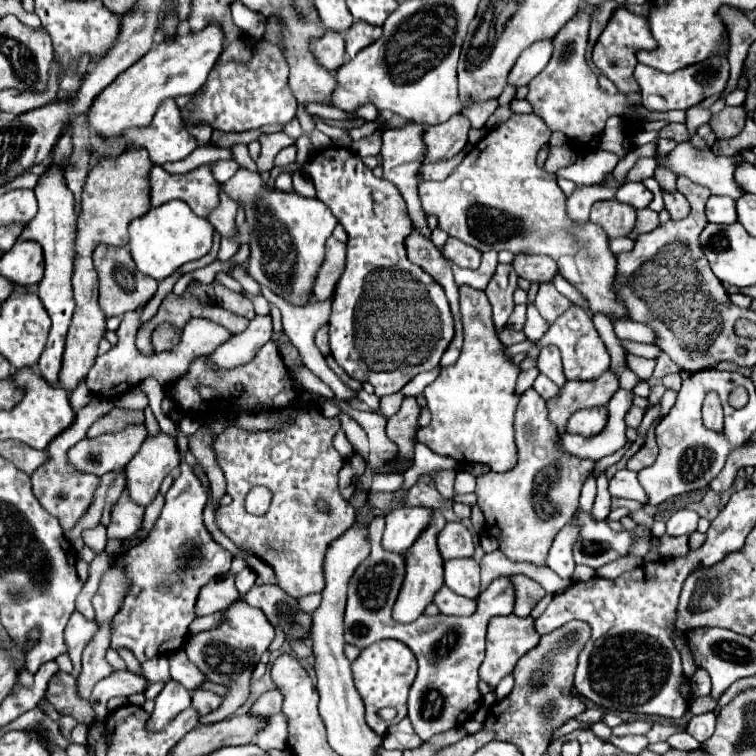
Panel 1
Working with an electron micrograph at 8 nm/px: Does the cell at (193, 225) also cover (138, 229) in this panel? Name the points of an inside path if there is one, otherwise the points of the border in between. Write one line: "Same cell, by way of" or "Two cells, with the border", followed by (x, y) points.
Same cell, by way of (191, 236)

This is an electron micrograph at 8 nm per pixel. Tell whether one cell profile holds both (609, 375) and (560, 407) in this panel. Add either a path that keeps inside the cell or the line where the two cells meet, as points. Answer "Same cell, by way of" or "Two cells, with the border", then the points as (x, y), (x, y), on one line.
Same cell, by way of (607, 377), (591, 398)

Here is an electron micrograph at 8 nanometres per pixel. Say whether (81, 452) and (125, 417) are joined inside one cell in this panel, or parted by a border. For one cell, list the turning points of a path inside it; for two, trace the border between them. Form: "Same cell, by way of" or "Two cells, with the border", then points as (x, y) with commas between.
Two cells, with the border (87, 437), (96, 438), (97, 436), (102, 436), (106, 433), (120, 432), (129, 424), (144, 423)

